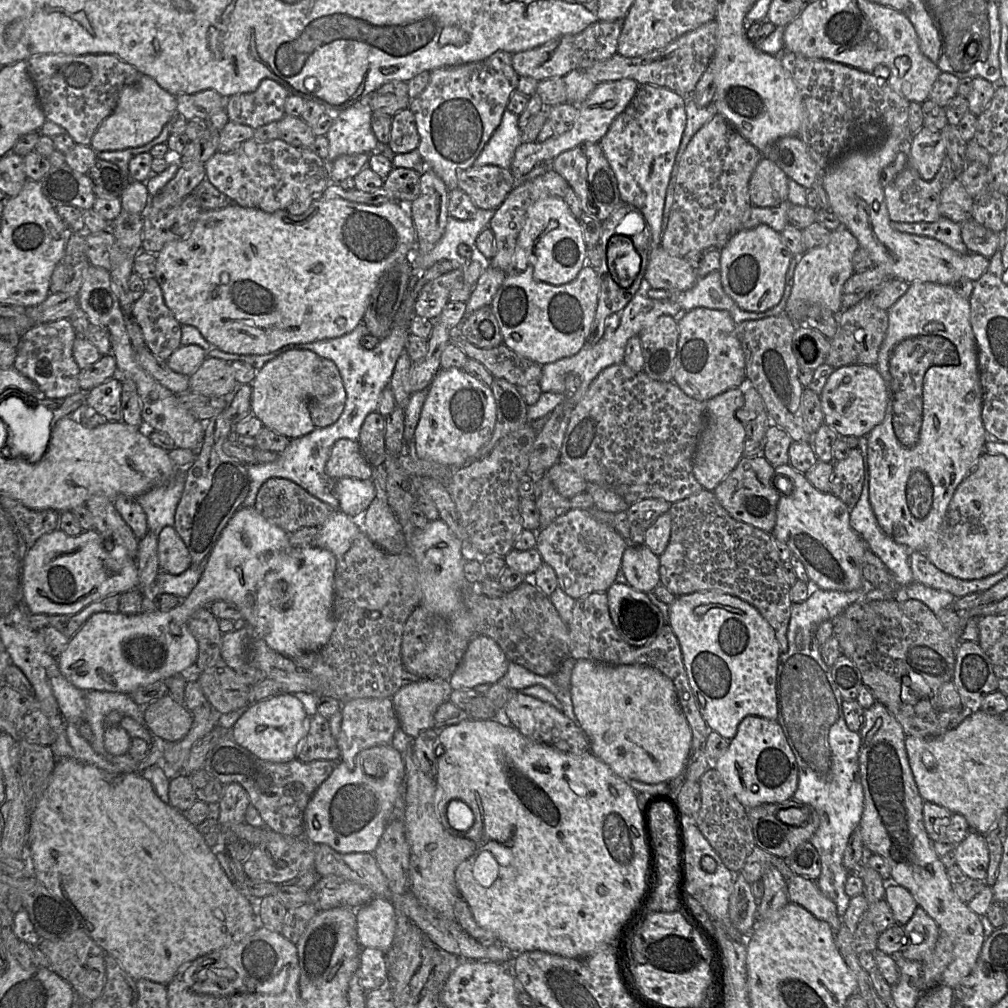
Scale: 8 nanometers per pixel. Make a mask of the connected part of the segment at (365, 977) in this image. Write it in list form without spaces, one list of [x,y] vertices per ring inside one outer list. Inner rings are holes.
[[[373,947],[362,948],[356,974],[366,992],[387,986],[386,953]]]

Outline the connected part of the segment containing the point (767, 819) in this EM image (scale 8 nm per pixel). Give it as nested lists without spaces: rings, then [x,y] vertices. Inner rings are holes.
[[[794,799],[750,807],[747,808],[747,814],[756,846],[780,858],[787,858],[800,844],[810,842],[820,824],[819,816],[812,806]],[[791,807],[806,810],[809,821],[802,826],[790,826],[780,821],[777,817],[779,810]]]

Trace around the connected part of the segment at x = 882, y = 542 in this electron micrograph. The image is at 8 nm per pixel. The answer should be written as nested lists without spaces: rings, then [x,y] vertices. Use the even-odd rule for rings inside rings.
[[[867,436],[859,437],[858,446],[861,456],[863,458],[864,468],[864,481],[861,491],[861,495],[856,505],[850,509],[849,523],[851,528],[863,539],[868,550],[870,550],[875,556],[877,556],[882,563],[887,567],[889,572],[892,574],[896,583],[901,587],[905,588],[913,582],[913,574],[909,565],[909,556],[911,550],[902,544],[898,544],[887,536],[879,527],[871,505],[869,503],[869,465],[868,465],[868,442]]]

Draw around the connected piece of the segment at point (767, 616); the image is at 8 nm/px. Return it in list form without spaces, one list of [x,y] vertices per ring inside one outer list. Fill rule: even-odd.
[[[705,489],[671,504],[668,513],[671,516],[671,533],[668,546],[659,558],[660,585],[676,597],[694,592],[718,591],[747,602],[773,629],[780,654],[786,652],[787,629],[792,605],[789,597],[791,586],[785,579],[783,562],[775,550],[771,534],[731,518],[721,507],[713,492]]]

